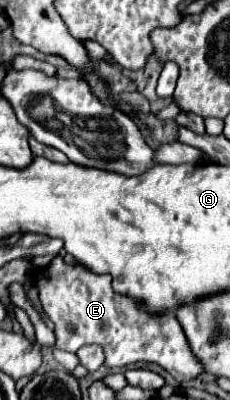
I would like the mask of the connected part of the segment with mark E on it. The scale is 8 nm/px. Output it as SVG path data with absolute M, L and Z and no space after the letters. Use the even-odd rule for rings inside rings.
M57 255L45 269L33 275L33 281L39 291L43 313L55 323L57 349L75 353L79 347L95 343L103 347L103 365L109 369L147 361L161 365L179 383L203 373L201 363L189 351L185 333L175 315L167 313L167 317L151 317L149 313L139 313L139 309L135 309L127 297L113 291L111 277L93 273L83 265L71 267ZM67 325L73 325L75 331L69 333Z

